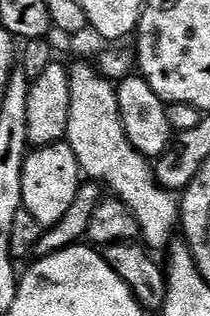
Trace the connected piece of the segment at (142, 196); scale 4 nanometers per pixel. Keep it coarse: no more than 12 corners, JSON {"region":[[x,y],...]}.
{"region":[[68,69],[66,143],[133,212],[142,245],[170,247],[180,199],[125,136],[117,89]]}

